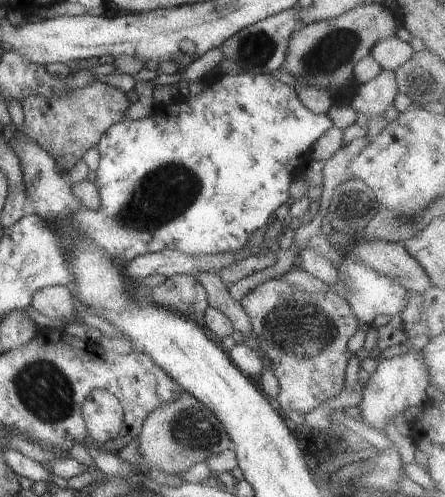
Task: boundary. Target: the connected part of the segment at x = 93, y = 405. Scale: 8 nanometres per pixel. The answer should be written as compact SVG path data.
M94 389L89 393L83 402L81 415L89 437L97 443L113 439L123 425L120 401L104 389Z

